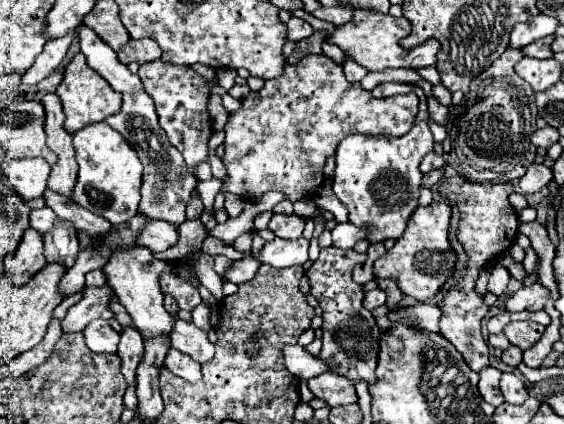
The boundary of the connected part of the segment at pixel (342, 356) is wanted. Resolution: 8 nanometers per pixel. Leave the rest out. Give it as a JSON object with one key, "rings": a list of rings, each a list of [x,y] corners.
{"rings":[[[326,247],[320,249],[318,259],[314,265],[306,271],[306,277],[310,279],[310,293],[318,299],[322,307],[322,351],[320,357],[326,361],[342,361],[342,373],[352,383],[356,381],[374,381],[374,369],[378,359],[378,337],[380,327],[376,325],[372,313],[362,305],[364,291],[362,287],[352,279],[352,269],[364,259],[364,255],[358,255],[356,251]]]}

